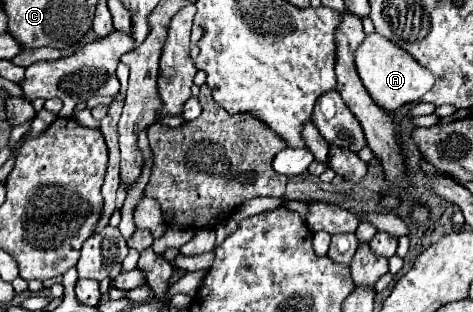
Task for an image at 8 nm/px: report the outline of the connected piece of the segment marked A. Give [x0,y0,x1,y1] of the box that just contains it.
[356,32,434,112]

